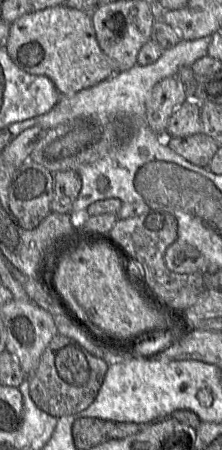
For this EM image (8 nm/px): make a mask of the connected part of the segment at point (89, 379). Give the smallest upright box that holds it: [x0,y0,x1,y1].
[26,334,109,418]

